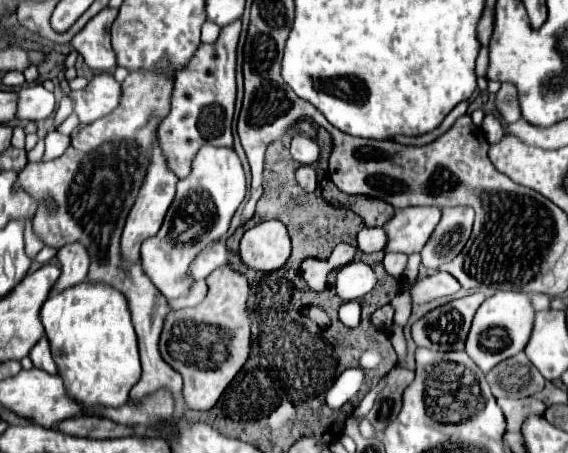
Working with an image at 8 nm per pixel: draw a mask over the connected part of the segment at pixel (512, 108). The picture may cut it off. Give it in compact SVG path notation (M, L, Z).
M503 83L501 89L495 93L495 107L497 115L503 123L513 123L519 119L519 105L517 105L517 93L513 85Z

